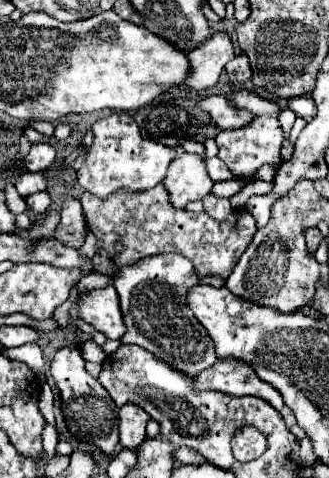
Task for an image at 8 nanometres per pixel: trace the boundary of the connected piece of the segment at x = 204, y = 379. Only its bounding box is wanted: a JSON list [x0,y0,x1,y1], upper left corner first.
[194,359,306,439]

